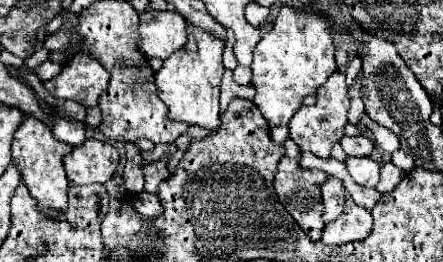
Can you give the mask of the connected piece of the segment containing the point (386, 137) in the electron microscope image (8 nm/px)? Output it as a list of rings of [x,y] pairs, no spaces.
[[[363,115],[363,119],[361,119],[361,125],[365,125],[367,129],[371,129],[371,133],[373,133],[373,137],[375,137],[375,143],[383,149],[383,151],[387,151],[387,153],[393,153],[393,151],[397,151],[401,145],[399,145],[399,139],[391,133],[391,131],[387,131],[387,129],[383,129],[381,125],[377,125],[375,121],[371,121],[367,115]]]

